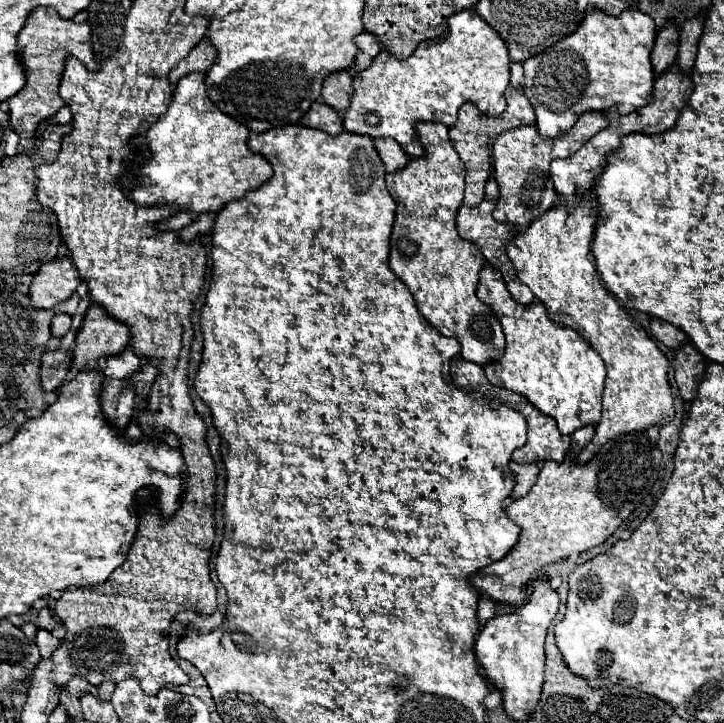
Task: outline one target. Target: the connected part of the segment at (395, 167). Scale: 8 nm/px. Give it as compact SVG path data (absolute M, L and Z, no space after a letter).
M374 138L374 142L376 150L380 152L380 158L384 160L386 172L398 172L410 162L410 156L400 148L394 138Z

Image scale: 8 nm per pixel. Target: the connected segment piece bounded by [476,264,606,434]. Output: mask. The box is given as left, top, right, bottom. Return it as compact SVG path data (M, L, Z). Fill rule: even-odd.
M486 264L480 270L476 292L478 292L478 298L494 310L494 314L500 320L504 334L506 334L506 352L504 352L502 360L484 366L488 380L496 386L508 388L508 390L528 398L540 412L552 416L558 422L558 430L562 430L562 434L572 434L574 430L584 428L584 426L596 426L600 422L602 388L604 388L604 380L606 380L606 368L604 368L602 358L596 354L596 350L592 350L584 342L584 338L580 338L580 334L576 334L574 330L552 322L548 318L542 302L536 300L530 306L518 304L506 290L502 274L490 264Z

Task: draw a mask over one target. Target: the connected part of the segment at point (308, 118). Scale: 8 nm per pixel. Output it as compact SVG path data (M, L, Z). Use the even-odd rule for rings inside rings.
M314 102L310 106L310 110L302 116L300 124L324 130L324 132L328 132L332 136L336 136L336 134L340 134L344 130L340 112L336 108L332 108L332 106L328 106L328 104L322 104L322 102Z

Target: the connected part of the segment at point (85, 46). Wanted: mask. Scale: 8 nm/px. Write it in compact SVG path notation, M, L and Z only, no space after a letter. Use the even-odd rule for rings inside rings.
M44 6L34 8L28 14L22 30L18 32L18 58L24 66L26 84L16 96L6 100L12 130L18 134L20 146L24 150L34 148L38 124L44 118L54 116L64 106L64 102L58 96L58 86L60 86L60 78L62 78L62 70L64 70L64 60L68 54L78 58L82 64L88 64L90 70L96 70L88 24L74 24L72 20L64 20L56 14L56 10L50 10Z

